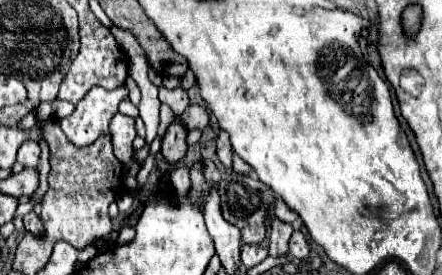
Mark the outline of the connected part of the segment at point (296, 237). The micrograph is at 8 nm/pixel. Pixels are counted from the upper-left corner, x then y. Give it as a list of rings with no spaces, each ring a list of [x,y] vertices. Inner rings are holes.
[[[293,231],[291,239],[289,239],[289,255],[293,255],[295,259],[307,259],[311,253],[311,247],[305,239],[305,235],[301,231]]]

